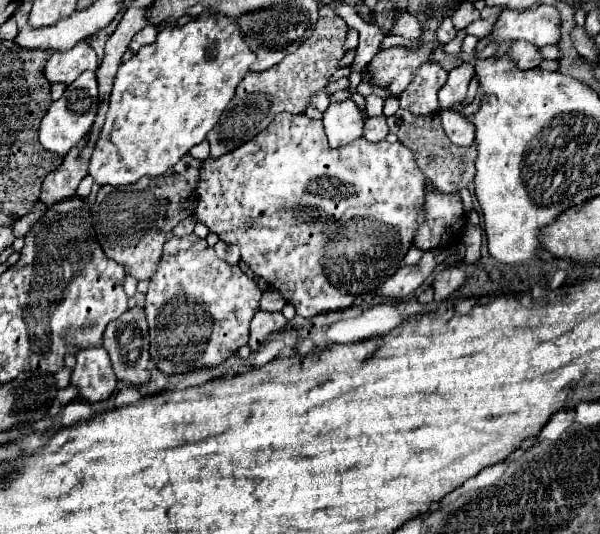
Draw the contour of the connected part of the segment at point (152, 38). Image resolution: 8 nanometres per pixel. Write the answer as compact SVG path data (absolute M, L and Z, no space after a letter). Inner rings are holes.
M146 24L146 26L132 38L132 42L130 42L130 50L136 54L136 52L140 50L140 46L154 44L154 42L156 42L156 36L158 36L158 28Z

